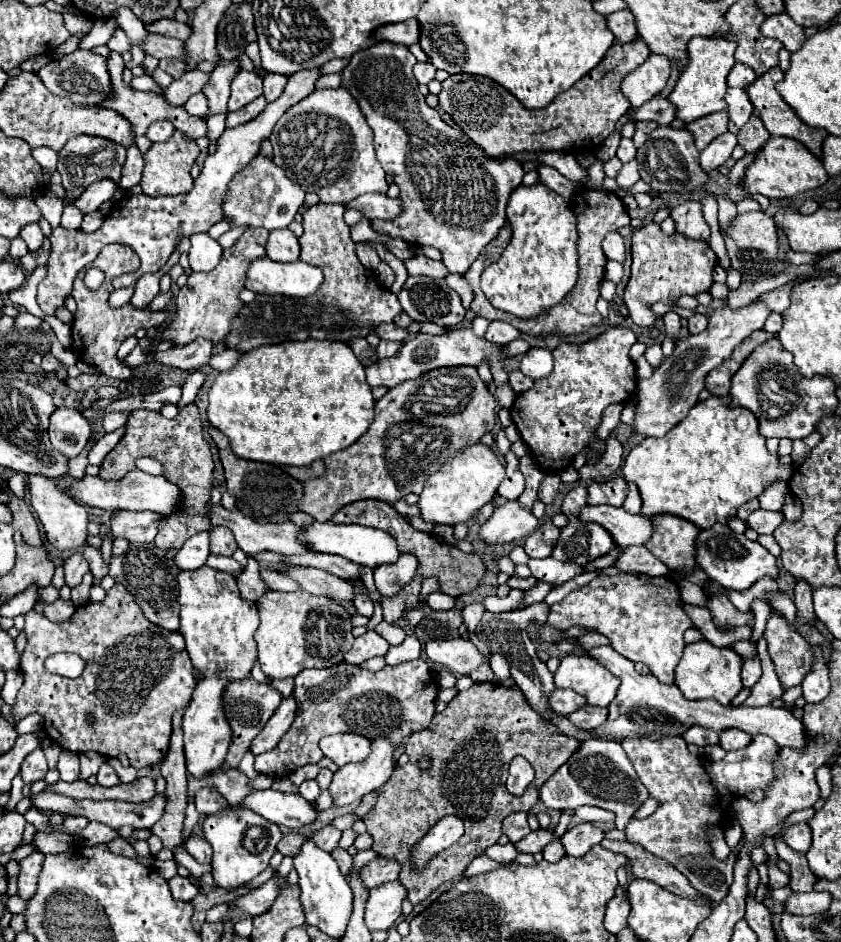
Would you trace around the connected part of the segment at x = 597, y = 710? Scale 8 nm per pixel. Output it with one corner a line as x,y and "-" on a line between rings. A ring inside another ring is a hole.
583,705
581,709
573,711
569,715
569,721
585,731
591,731
595,727
601,727
607,719
607,707
591,707
591,705

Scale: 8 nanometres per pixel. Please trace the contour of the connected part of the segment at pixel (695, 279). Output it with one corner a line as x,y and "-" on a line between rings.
649,223
649,225
643,225
641,229
637,229
633,233
631,251
633,251
631,279
629,279
629,283
625,287
623,301
625,301
627,309
629,309
629,315
631,315
633,323
637,323
637,325
653,327
659,321
659,317
653,313
653,303
663,301
663,303
675,305
679,301
679,297
697,295
697,293
709,291
711,285
713,285
713,269
717,267
717,255
713,253
713,249
705,241
697,241
697,239
685,237
681,233
671,237
671,235
665,235
657,223

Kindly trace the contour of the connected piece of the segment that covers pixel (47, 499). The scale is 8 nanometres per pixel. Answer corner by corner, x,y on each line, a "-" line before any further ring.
43,475
29,477
29,491
31,491
31,505
33,505
39,521
43,523
47,541
53,547
65,551
65,549
79,549
87,543
89,517
87,517
87,509
81,503
77,503
73,497
69,497
65,491
61,491
53,479
43,477

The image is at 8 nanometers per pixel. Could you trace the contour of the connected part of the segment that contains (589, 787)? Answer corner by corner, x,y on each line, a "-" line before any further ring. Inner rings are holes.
589,739
583,741
581,747
567,759
567,763
563,763
563,767
557,769
555,775
543,783
539,799
547,809
553,811
575,811
583,805
595,805
613,811
617,815
617,827
623,829
633,813
639,809
639,805
647,799
647,791
645,787
641,787
633,765
629,763
623,747
617,741

